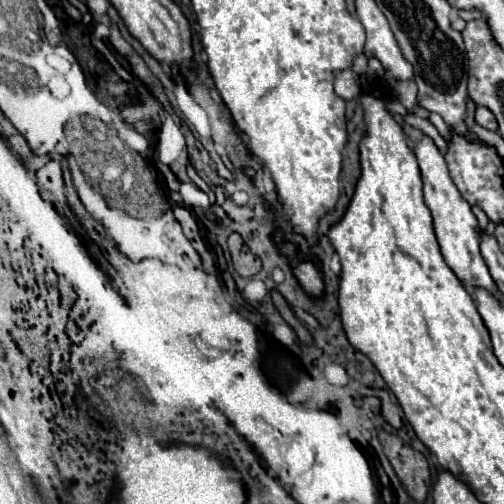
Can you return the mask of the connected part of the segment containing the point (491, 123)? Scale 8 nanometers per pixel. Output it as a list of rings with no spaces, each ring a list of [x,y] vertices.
[[[476,107],[474,121],[476,121],[480,127],[486,127],[486,129],[490,129],[490,131],[496,131],[496,129],[498,129],[498,123],[496,123],[492,111],[486,109],[486,107]]]

